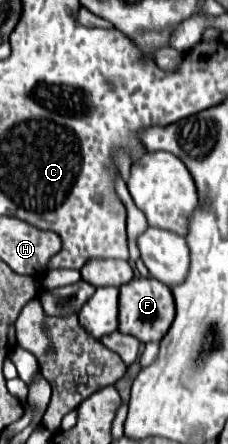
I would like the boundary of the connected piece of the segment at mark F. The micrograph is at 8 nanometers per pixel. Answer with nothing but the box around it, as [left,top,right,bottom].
[119,277,175,343]

